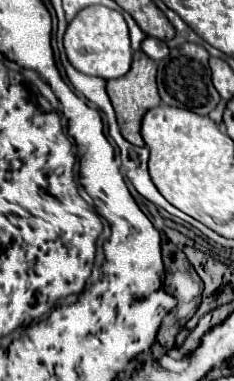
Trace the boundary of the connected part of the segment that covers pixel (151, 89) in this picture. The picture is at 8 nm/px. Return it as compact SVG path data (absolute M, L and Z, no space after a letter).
M135 51L133 53L133 61L131 61L131 69L127 75L119 77L119 79L109 79L107 81L107 95L113 103L113 109L115 109L115 115L117 115L117 121L119 121L119 129L121 129L121 135L133 143L133 145L145 145L143 143L143 137L139 133L141 129L141 119L143 115L157 107L161 103L159 99L159 93L157 93L157 83L155 83L155 73L157 73L157 65L153 59L149 59L147 55L143 55L143 51Z

